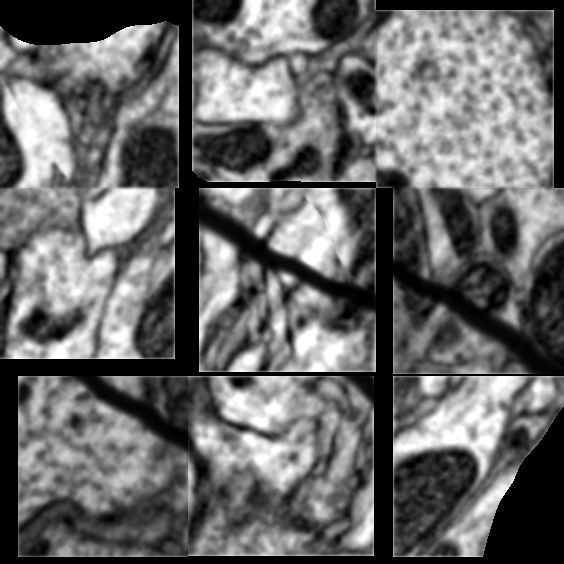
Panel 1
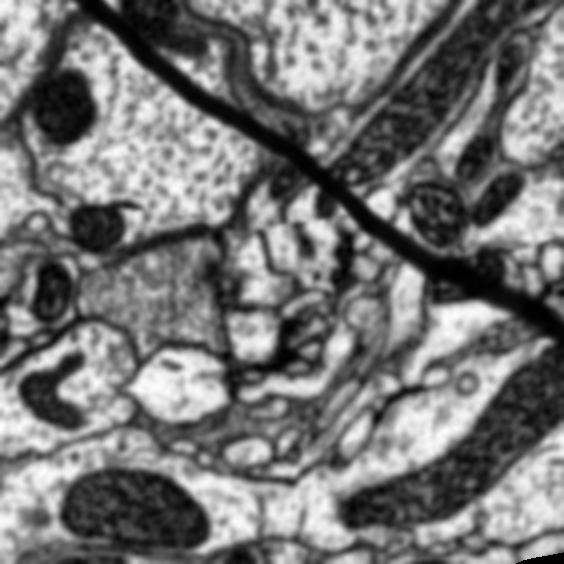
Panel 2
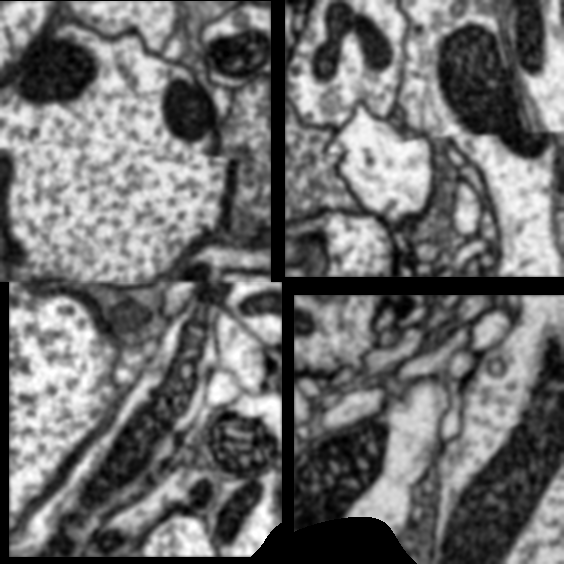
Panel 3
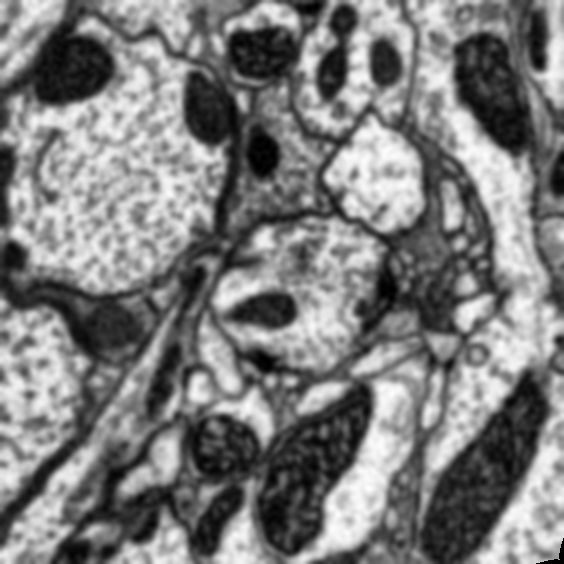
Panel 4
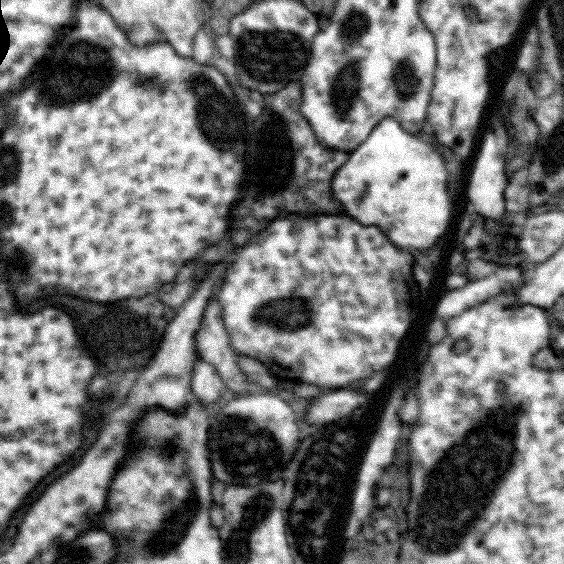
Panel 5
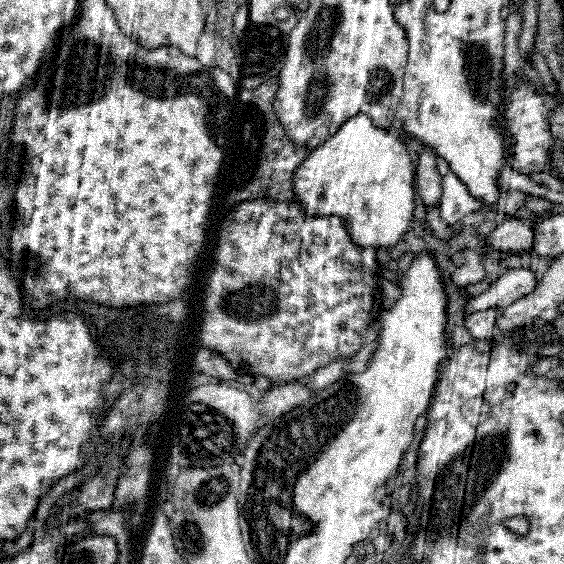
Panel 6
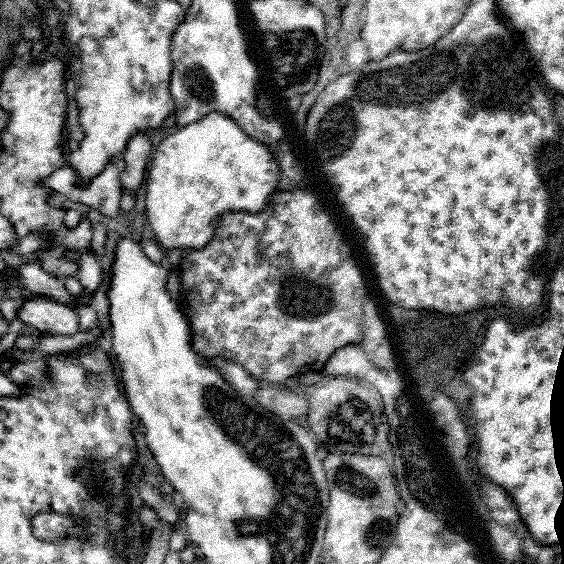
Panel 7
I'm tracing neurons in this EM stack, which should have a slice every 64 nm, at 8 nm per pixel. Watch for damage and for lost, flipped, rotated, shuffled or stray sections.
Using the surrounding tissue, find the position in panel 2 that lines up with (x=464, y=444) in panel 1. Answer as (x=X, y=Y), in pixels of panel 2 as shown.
(x=212, y=518)

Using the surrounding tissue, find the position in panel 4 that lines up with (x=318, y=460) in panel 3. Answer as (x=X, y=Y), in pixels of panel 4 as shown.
(x=295, y=448)

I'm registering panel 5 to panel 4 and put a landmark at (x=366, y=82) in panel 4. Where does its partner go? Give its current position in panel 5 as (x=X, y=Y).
(x=384, y=88)

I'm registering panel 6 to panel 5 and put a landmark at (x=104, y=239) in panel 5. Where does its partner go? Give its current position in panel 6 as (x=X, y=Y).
(x=117, y=240)

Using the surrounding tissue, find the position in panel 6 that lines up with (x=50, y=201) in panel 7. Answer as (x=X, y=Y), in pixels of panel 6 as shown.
(x=510, y=203)

